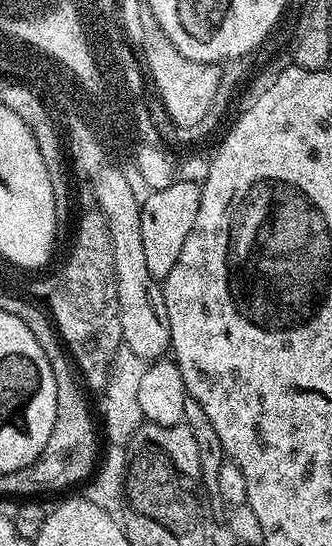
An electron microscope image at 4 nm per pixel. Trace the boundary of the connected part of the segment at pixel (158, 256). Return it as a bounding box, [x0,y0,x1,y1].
[141,178,201,281]

